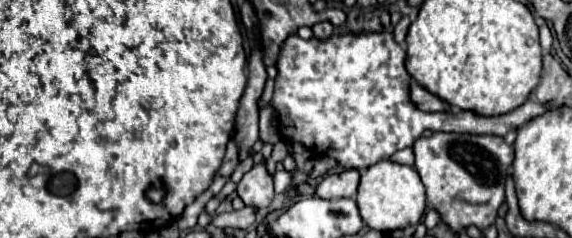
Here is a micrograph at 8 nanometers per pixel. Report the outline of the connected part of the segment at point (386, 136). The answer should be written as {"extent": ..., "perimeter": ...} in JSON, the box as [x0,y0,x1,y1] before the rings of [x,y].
{"extent":[272,34,550,168],"perimeter":[[[344,34],[344,36],[332,36],[326,42],[320,42],[316,38],[302,40],[298,36],[290,36],[284,46],[280,60],[276,64],[278,78],[274,88],[272,106],[278,112],[280,120],[280,132],[284,138],[292,142],[302,142],[306,148],[310,148],[314,154],[328,154],[332,156],[340,166],[344,168],[368,168],[388,156],[392,156],[396,150],[402,150],[406,146],[412,146],[418,136],[422,136],[424,130],[434,132],[468,132],[468,134],[494,134],[494,136],[506,136],[510,130],[516,130],[518,126],[526,124],[528,120],[542,116],[550,108],[540,102],[524,102],[520,108],[502,114],[502,116],[478,116],[474,112],[466,110],[446,110],[446,112],[422,112],[418,110],[408,96],[408,86],[412,82],[410,74],[404,68],[406,52],[400,44],[394,42],[392,34]]]}

